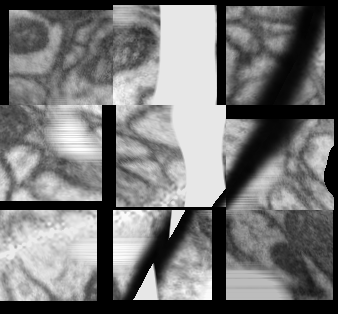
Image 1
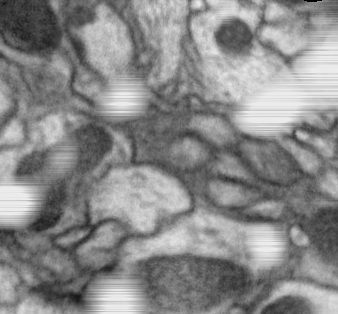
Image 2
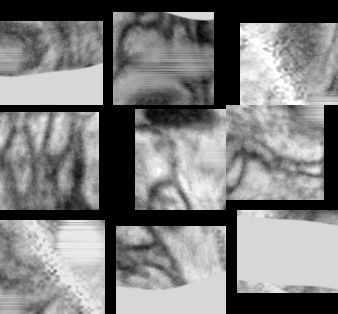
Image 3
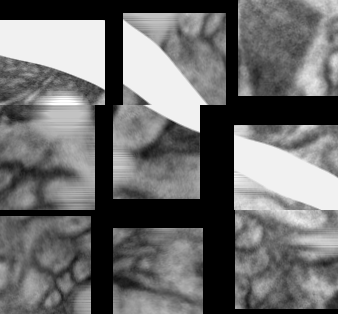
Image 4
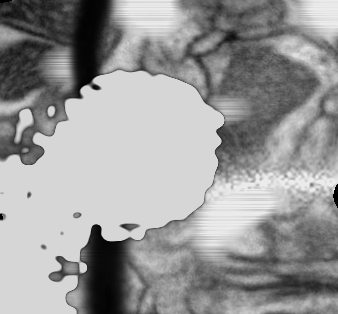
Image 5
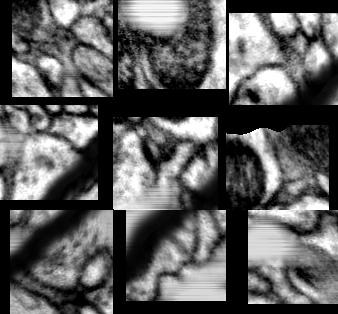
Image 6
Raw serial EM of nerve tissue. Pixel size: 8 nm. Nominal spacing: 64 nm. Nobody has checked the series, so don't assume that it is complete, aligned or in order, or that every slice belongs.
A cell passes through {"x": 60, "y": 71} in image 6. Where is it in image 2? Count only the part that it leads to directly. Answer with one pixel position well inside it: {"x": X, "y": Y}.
{"x": 270, "y": 207}

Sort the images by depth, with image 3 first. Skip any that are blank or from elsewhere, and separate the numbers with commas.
3, 1, 2, 6, 5, 4

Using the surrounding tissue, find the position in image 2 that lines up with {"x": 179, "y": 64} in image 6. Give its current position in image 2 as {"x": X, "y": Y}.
{"x": 156, "y": 281}

